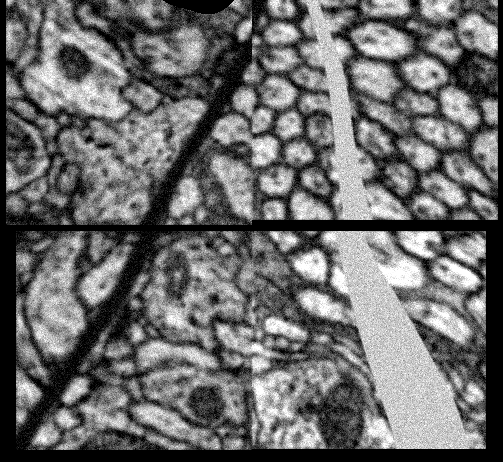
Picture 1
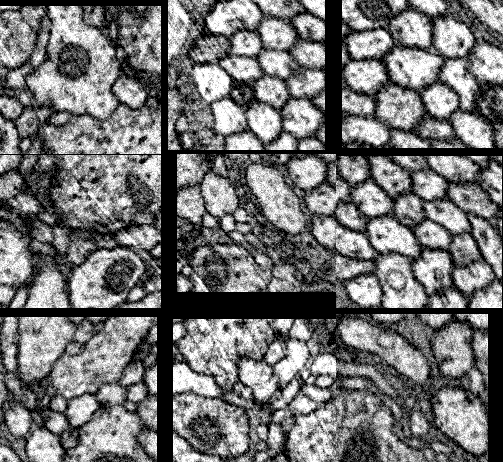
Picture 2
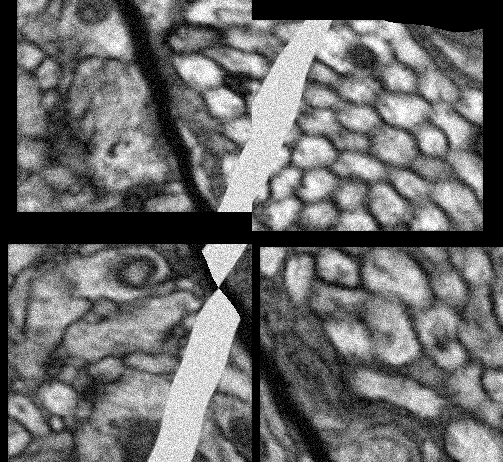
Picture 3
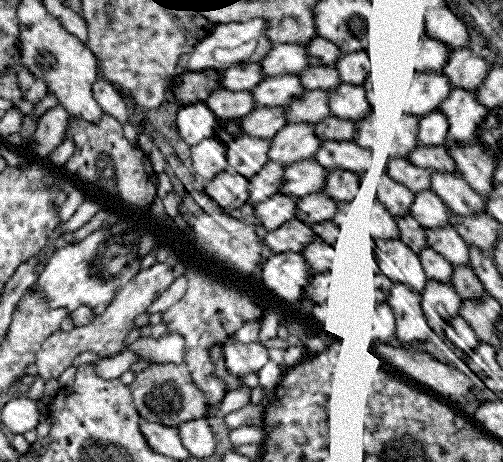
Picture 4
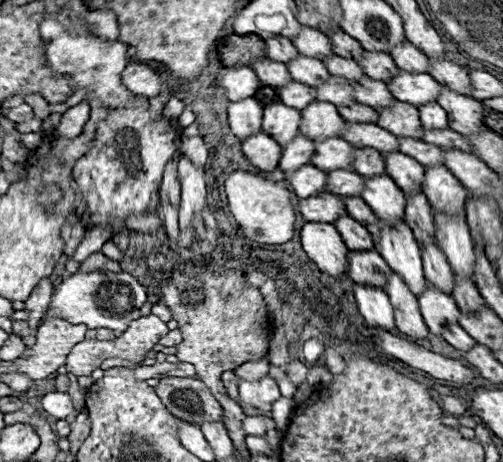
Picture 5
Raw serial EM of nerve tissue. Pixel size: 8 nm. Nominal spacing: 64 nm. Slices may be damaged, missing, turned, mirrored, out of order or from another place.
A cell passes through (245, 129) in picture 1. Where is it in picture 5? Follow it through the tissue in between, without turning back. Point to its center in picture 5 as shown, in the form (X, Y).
(266, 153)

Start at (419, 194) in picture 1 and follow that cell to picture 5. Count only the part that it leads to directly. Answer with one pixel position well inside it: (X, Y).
(437, 274)

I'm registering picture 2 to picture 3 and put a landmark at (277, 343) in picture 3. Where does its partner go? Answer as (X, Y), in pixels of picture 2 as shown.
(306, 284)

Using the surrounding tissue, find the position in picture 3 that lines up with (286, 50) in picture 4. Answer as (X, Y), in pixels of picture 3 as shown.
(252, 59)

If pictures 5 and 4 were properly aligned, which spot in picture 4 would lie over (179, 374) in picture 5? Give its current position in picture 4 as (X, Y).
(164, 358)

